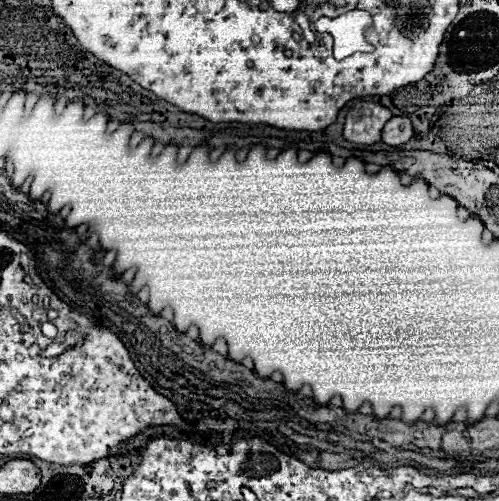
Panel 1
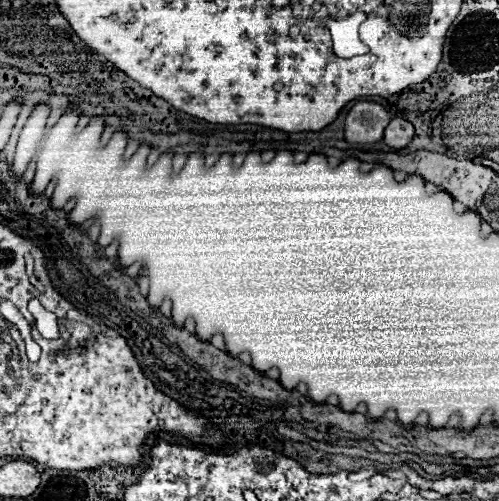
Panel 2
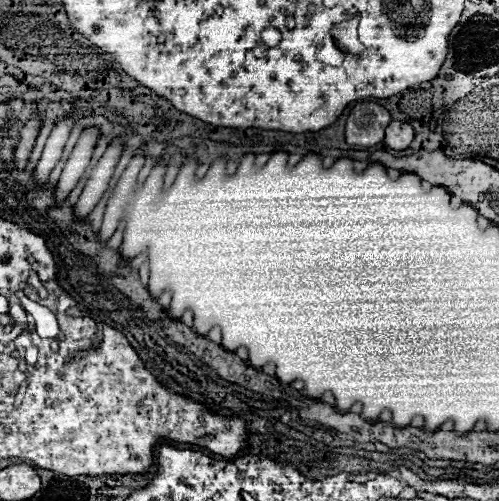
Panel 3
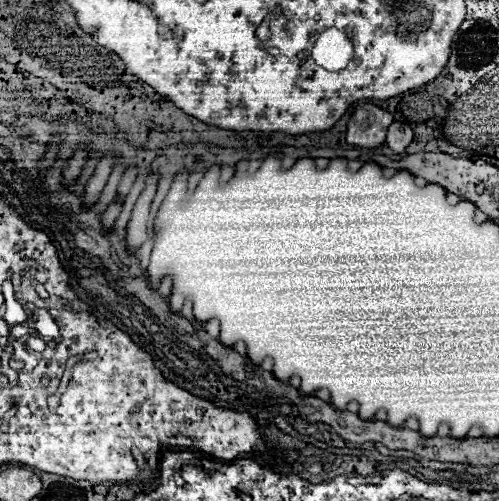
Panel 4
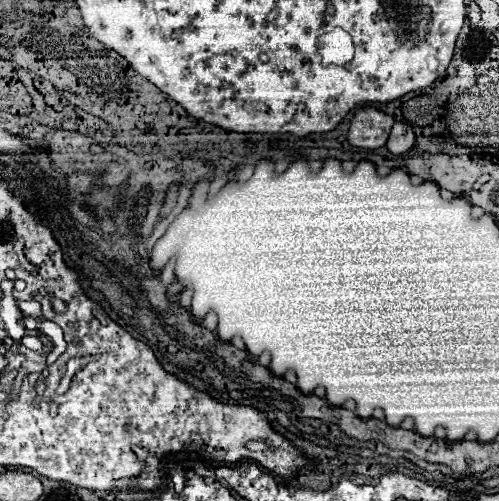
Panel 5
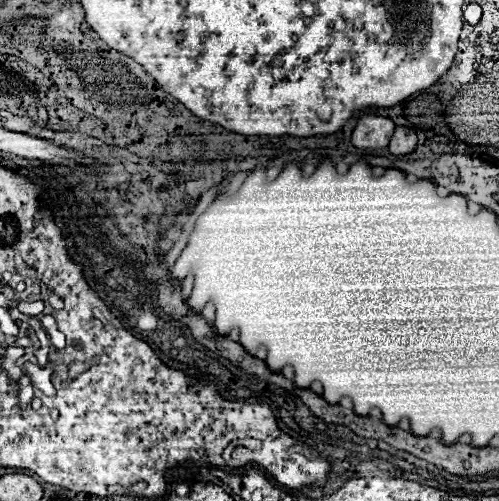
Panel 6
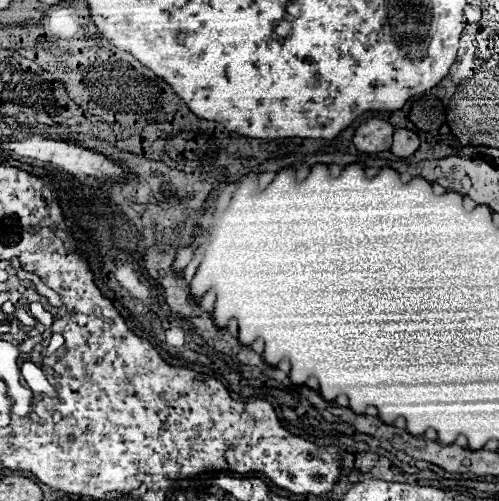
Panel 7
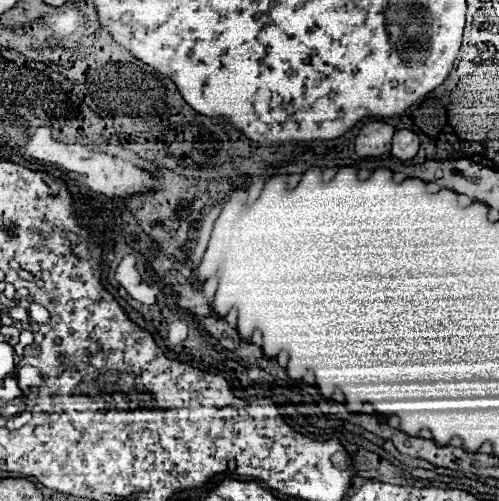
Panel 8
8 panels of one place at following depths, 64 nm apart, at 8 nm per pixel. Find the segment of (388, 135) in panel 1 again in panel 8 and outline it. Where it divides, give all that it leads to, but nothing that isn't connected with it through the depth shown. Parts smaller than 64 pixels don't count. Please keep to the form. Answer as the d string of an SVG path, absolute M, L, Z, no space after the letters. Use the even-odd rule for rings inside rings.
M398 130L392 138L390 154L396 156L398 160L412 160L418 152L418 146L420 146L420 138L414 132Z

